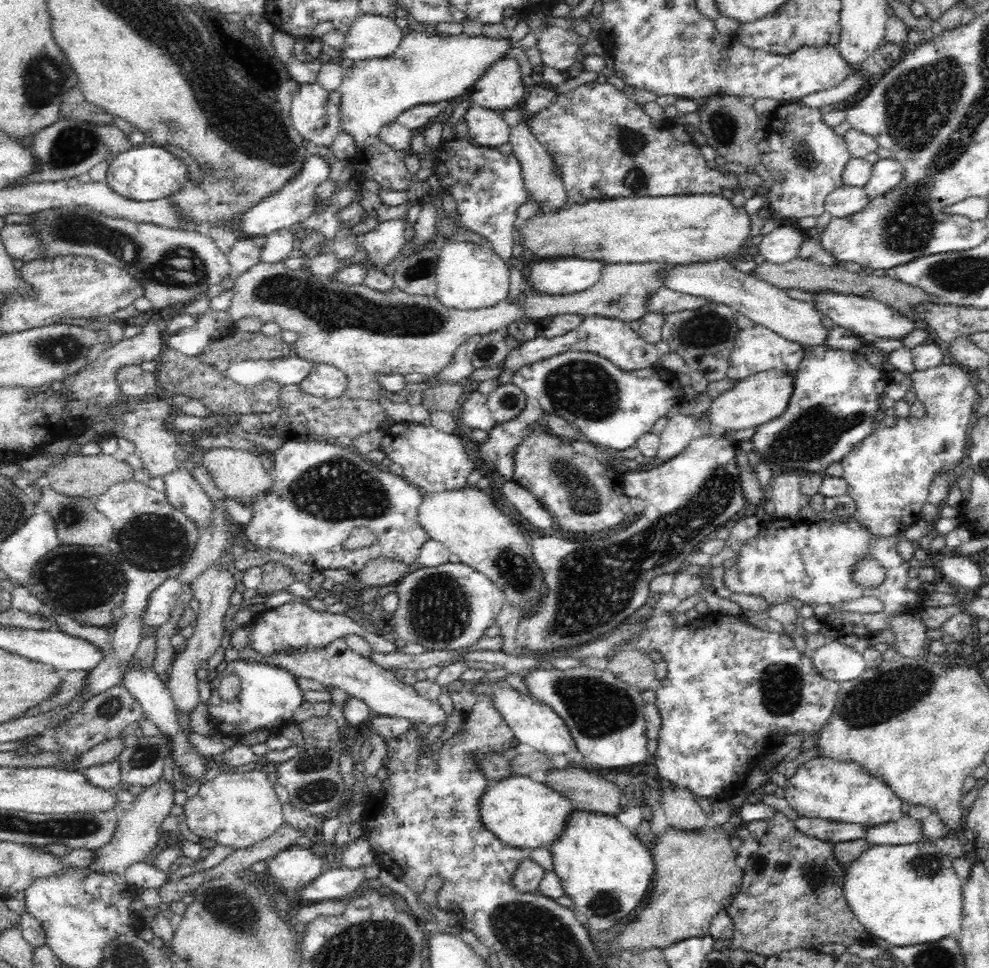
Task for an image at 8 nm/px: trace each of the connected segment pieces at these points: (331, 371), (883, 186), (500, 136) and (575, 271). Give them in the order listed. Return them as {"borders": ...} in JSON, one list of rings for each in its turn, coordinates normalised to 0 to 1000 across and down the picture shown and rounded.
{"borders":[[[[319,375],[315,384],[303,395],[303,400],[315,409],[328,412],[343,411],[352,400],[352,389],[346,382],[335,376]]],[[[891,163],[883,169],[880,186],[875,190],[880,206],[898,200],[902,194],[910,190],[914,180],[913,169],[906,163]]],[[[476,106],[468,122],[481,149],[495,152],[515,147],[517,132],[505,116]]],[[[590,265],[540,268],[534,292],[550,305],[586,302],[605,291],[612,273]]]]}

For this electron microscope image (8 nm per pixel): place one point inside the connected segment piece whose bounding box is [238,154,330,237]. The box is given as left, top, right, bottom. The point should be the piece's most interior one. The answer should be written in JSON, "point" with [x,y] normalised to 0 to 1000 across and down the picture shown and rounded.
{"point":[296,211]}

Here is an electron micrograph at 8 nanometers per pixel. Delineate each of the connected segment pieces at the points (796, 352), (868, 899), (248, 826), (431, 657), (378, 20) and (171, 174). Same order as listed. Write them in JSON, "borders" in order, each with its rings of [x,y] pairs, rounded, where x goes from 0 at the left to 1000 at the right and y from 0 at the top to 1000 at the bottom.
{"borders":[[[[763,335],[762,337],[748,340],[741,351],[735,389],[746,395],[746,393],[750,393],[756,387],[782,380],[803,384],[811,374],[813,360],[813,356],[795,351],[795,349],[785,345],[781,340],[775,339],[772,336]]],[[[924,870],[924,872],[907,873],[880,873],[866,888],[862,888],[854,897],[853,904],[853,927],[857,937],[862,941],[866,949],[875,958],[881,968],[888,968],[898,973],[901,977],[922,977],[948,973],[957,967],[969,967],[972,961],[972,943],[974,940],[973,909],[967,904],[964,895],[964,886],[952,882],[948,876],[941,871]]],[[[260,794],[251,798],[246,795],[218,796],[211,806],[201,812],[200,819],[196,823],[190,823],[184,834],[184,844],[187,845],[188,851],[193,862],[200,864],[202,868],[212,866],[219,872],[235,874],[235,876],[251,876],[268,866],[271,866],[285,850],[287,842],[285,830],[279,821],[277,810],[271,805],[271,800]]],[[[412,671],[400,673],[398,675],[384,675],[376,673],[373,681],[386,688],[389,692],[393,691],[413,691],[413,692],[431,692],[436,688],[441,688],[445,684],[452,684],[457,680],[469,680],[474,674],[469,671],[432,671],[427,676],[418,677]]],[[[364,13],[360,15],[349,35],[344,62],[368,63],[394,58],[404,48],[408,37],[398,20]]],[[[141,149],[119,158],[110,168],[106,188],[117,201],[137,209],[152,209],[176,202],[186,194],[190,174],[180,159],[158,150]]]]}

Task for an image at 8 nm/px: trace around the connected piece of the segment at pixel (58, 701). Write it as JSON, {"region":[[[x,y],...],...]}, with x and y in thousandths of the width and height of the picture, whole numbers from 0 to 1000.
{"region":[[[58,690],[56,692],[57,692],[57,696],[59,696],[59,698],[63,700],[63,707],[59,709],[59,715],[57,715],[57,717],[53,717],[53,719],[49,721],[47,725],[42,725],[42,727],[38,727],[38,729],[33,729],[32,731],[30,731],[30,733],[26,733],[26,736],[24,736],[22,740],[18,740],[18,742],[15,743],[19,743],[20,741],[25,741],[26,739],[34,740],[34,739],[42,738],[42,736],[49,736],[49,733],[53,733],[53,731],[56,731],[59,728],[69,727],[71,723],[74,723],[78,718],[83,717],[83,714],[85,713],[85,710],[87,708],[86,705],[87,700],[89,700],[91,696],[89,693],[84,693],[84,692],[68,693],[65,691],[58,691]]]}

